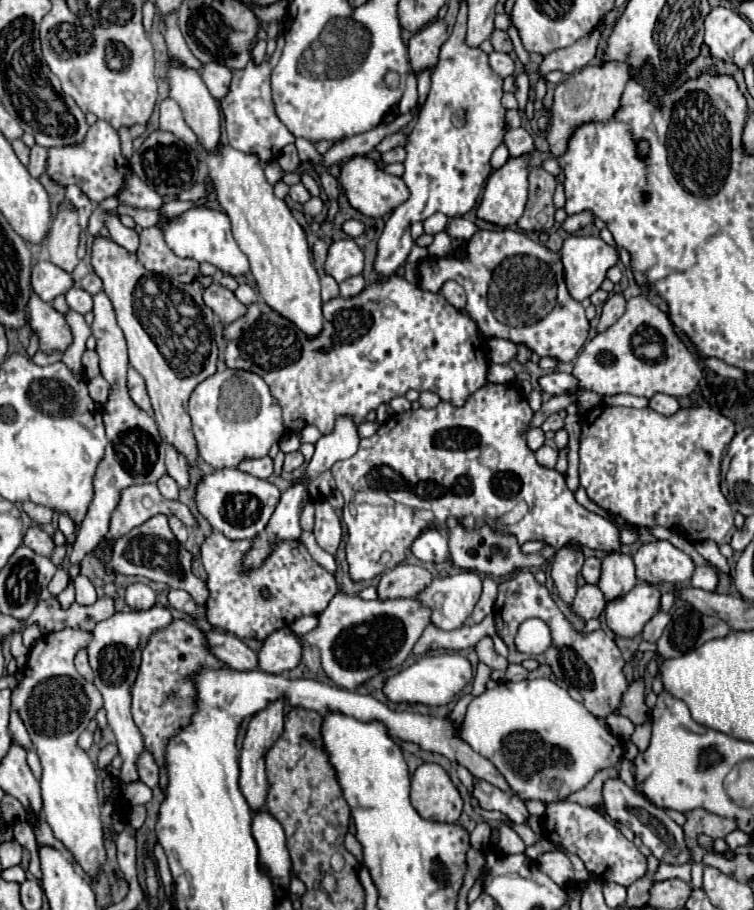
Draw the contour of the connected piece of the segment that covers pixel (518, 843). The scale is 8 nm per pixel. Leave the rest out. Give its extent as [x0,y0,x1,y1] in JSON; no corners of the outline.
[498,824,526,854]

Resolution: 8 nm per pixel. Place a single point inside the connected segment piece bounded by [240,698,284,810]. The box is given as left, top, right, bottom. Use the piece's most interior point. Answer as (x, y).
(265, 727)

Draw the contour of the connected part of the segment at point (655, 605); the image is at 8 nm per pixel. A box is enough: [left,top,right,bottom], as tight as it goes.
[606,584,660,638]

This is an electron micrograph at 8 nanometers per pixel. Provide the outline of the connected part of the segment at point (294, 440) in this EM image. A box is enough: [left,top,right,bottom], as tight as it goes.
[278,434,300,454]

